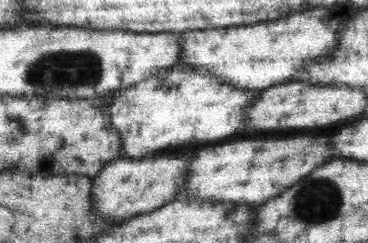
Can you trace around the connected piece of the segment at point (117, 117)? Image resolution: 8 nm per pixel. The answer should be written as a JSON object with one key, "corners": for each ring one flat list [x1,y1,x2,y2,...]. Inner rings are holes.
{"corners":[[181,62,165,69,155,77,146,77,141,83,129,86,125,90,119,90,108,106,110,123,118,131,122,140,119,157,153,158,159,153,163,153,165,148,209,143,209,141,225,139,225,137,231,137,240,131,243,132,243,129,246,128,249,107,254,105,253,101,259,93,260,90,244,90,227,84,225,80,213,73,195,72,193,68,183,65]]}

